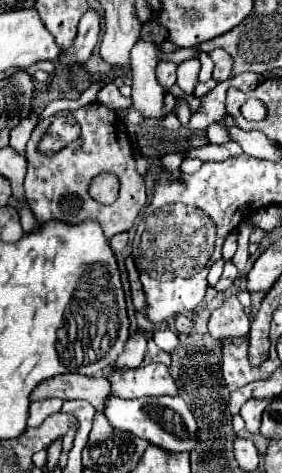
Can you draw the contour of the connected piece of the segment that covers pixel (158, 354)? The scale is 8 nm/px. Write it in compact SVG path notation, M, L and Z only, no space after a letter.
M150 339L148 341L148 351L146 351L146 357L144 357L144 363L164 363L164 365L170 365L170 355L166 351L162 351L160 347L156 347L156 343Z

